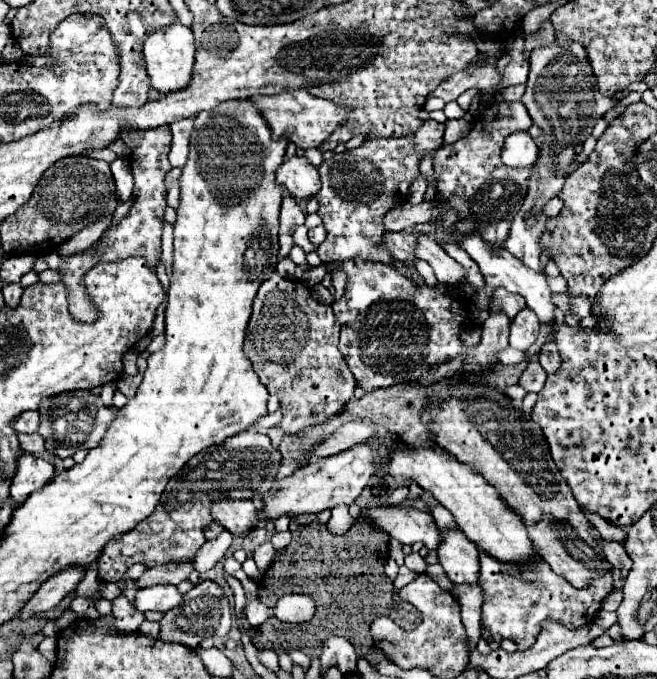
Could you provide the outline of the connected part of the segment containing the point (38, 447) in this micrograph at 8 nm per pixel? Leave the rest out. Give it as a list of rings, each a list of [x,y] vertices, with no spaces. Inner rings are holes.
[[[17,434],[17,438],[21,442],[21,450],[25,450],[25,452],[29,452],[33,456],[47,452],[39,434]]]

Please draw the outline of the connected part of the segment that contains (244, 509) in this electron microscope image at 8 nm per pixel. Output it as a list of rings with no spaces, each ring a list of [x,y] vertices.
[[[217,498],[211,502],[211,516],[235,536],[249,536],[257,524],[257,508],[251,500]]]

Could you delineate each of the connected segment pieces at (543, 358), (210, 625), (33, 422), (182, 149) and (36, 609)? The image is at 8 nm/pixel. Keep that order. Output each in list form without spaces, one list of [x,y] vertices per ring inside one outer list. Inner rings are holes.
[[[547,342],[543,344],[541,352],[539,352],[539,364],[543,366],[543,370],[547,374],[551,374],[559,364],[561,364],[561,356],[557,352],[557,344],[555,342]]]
[[[205,580],[193,586],[187,594],[183,594],[181,606],[165,612],[161,618],[159,638],[165,642],[179,642],[189,648],[197,648],[199,642],[207,636],[227,636],[231,628],[231,608],[223,594],[223,588],[211,580]]]
[[[23,412],[11,426],[15,428],[15,432],[35,432],[39,426],[39,412]]]
[[[193,118],[177,120],[171,124],[172,142],[169,152],[171,166],[183,168],[189,154],[189,136],[193,132]]]
[[[65,568],[63,572],[59,572],[53,578],[49,578],[37,590],[37,594],[25,604],[25,608],[21,610],[21,614],[23,614],[21,620],[27,620],[33,614],[47,612],[47,610],[55,608],[67,594],[71,594],[75,590],[75,586],[81,582],[83,574],[85,574],[83,568]]]

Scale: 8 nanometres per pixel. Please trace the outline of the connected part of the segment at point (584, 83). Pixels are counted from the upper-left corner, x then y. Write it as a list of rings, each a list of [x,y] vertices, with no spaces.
[[[555,42],[547,48],[535,48],[529,56],[529,80],[527,90],[521,98],[523,106],[527,108],[531,120],[545,132],[543,150],[535,162],[533,178],[529,182],[529,194],[513,218],[509,238],[505,240],[503,248],[507,248],[515,258],[519,258],[531,270],[541,270],[541,250],[539,238],[545,230],[547,216],[543,214],[543,206],[559,194],[563,188],[565,178],[557,178],[557,172],[571,162],[575,150],[579,150],[585,138],[591,134],[595,120],[603,118],[609,108],[613,108],[621,98],[607,98],[599,94],[595,88],[595,76],[591,64],[587,62],[587,54],[581,44],[569,42],[567,46],[557,46]]]

